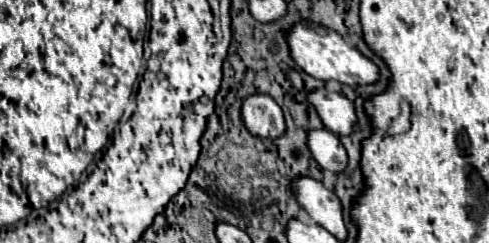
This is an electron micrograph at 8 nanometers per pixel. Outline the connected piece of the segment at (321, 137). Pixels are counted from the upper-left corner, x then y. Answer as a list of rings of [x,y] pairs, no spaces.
[[[313,129],[307,135],[307,147],[313,155],[313,159],[325,169],[339,173],[347,165],[347,153],[339,141],[337,135],[333,135],[329,129]]]

